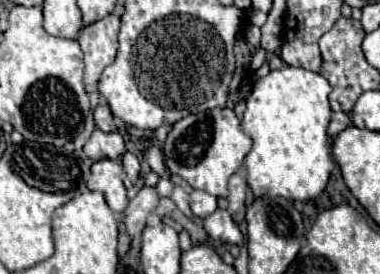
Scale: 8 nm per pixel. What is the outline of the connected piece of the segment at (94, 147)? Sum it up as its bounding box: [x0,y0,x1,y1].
[84,128,122,160]

